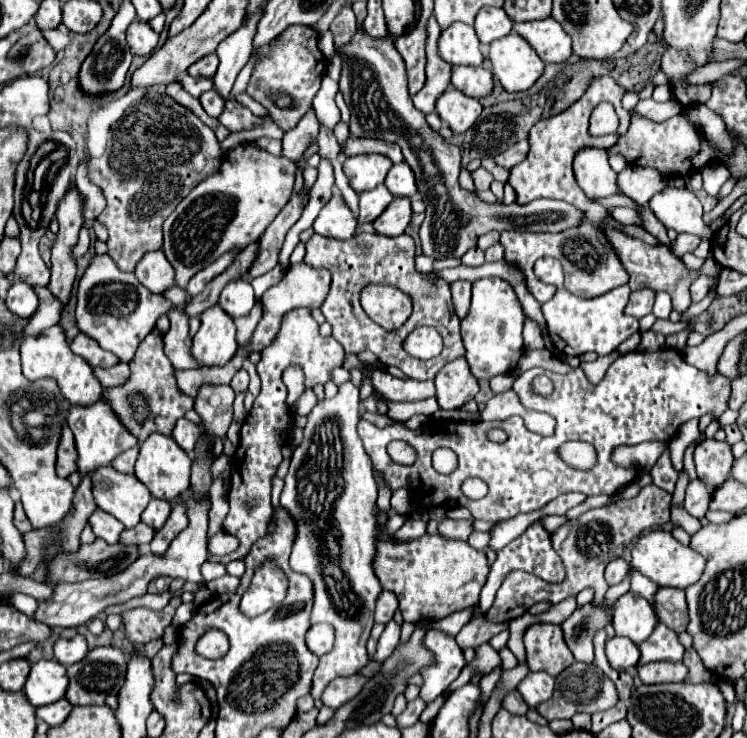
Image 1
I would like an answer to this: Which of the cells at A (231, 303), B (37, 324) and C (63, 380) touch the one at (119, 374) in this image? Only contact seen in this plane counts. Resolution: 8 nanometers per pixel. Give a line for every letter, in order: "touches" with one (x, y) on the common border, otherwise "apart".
A: apart
B: apart
C: touches (96, 378)

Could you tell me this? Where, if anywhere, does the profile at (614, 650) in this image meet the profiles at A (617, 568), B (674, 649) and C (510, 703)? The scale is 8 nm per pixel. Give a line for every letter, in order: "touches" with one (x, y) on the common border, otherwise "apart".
A: apart
B: touches (639, 655)
C: apart

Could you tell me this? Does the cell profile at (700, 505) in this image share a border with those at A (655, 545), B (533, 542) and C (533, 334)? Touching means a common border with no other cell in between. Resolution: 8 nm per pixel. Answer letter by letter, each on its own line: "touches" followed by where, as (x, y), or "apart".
A: apart
B: apart
C: apart

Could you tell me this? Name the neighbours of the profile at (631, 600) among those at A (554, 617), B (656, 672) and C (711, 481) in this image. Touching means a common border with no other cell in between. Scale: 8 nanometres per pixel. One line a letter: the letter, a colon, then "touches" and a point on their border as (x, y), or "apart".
A: apart
B: apart
C: apart

